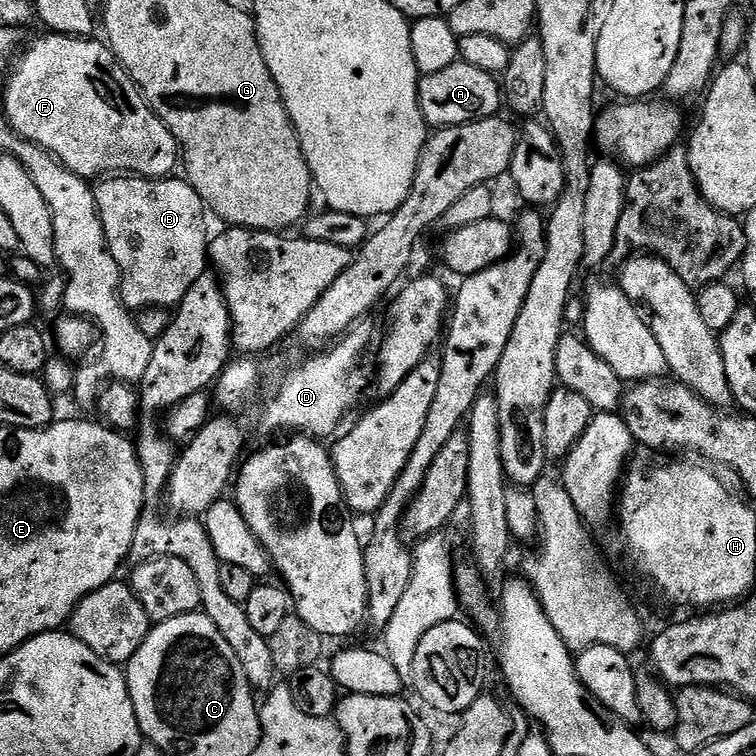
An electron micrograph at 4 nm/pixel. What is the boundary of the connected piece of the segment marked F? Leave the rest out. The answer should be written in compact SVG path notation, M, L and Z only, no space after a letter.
M53 34L43 35L38 37L28 49L25 47L19 53L18 59L13 63L10 75L7 77L6 83L8 85L4 88L4 109L2 109L2 115L8 120L9 128L16 131L22 139L29 140L31 144L36 144L40 148L45 148L60 163L66 165L75 176L104 178L109 174L131 174L133 176L144 176L147 180L162 180L171 177L175 173L172 171L175 168L177 171L178 165L182 160L180 144L174 138L174 134L170 134L170 130L166 130L162 118L158 118L158 114L154 114L152 107L144 101L144 95L140 93L140 87L132 81L130 74L122 67L119 60L116 59L116 56L107 43L103 39L96 40L97 38Z

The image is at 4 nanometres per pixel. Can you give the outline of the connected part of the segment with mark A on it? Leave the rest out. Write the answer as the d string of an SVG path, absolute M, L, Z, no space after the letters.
M457 62L437 73L421 75L418 98L425 122L439 130L497 115L502 108L502 84L497 77L486 74L486 70Z

